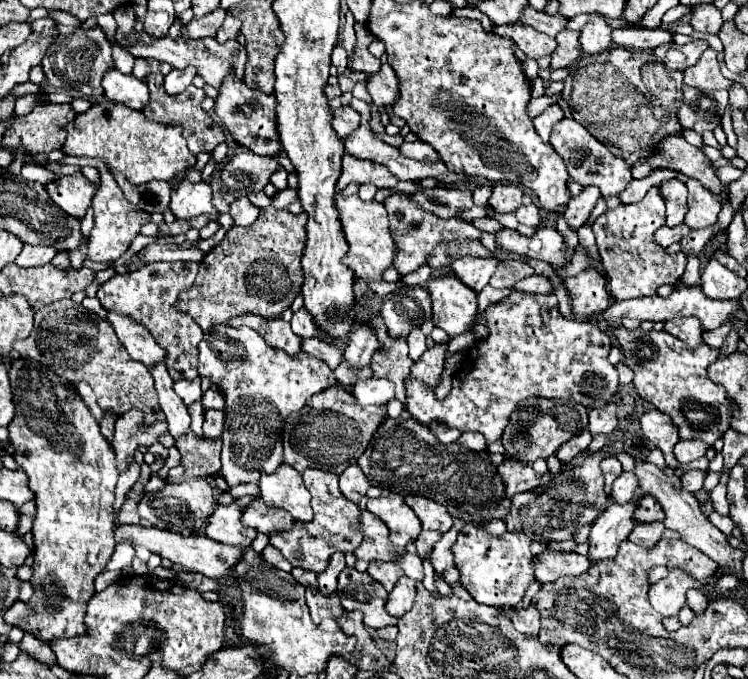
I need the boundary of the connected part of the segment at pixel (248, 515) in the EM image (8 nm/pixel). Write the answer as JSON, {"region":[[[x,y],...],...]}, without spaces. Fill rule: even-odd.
{"region":[[[256,498],[242,510],[242,522],[262,534],[270,534],[272,530],[290,530],[294,526],[294,518],[276,506],[266,506],[262,498]]]}

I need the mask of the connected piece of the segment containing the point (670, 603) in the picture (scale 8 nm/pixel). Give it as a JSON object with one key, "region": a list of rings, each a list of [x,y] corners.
{"region":[[[670,570],[668,578],[650,586],[650,604],[662,616],[678,616],[680,608],[686,604],[686,590],[700,588],[706,582],[710,582],[710,578],[696,580],[682,570]]]}

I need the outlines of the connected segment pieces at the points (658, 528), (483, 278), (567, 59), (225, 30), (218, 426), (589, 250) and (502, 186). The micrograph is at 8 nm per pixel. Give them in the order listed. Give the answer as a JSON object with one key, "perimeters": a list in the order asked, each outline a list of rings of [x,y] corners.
{"perimeters":[[[[652,522],[652,524],[636,524],[634,530],[630,532],[630,542],[646,546],[646,548],[654,548],[658,544],[658,540],[662,538],[664,532],[664,524],[662,522]]],[[[462,256],[452,262],[452,272],[474,292],[480,292],[498,266],[498,258],[468,258]]],[[[562,30],[562,32],[558,32],[556,42],[558,42],[558,46],[552,54],[552,68],[572,66],[582,54],[582,46],[578,42],[578,32]]],[[[226,14],[226,20],[224,20],[224,24],[220,26],[220,30],[218,30],[218,34],[216,34],[216,38],[222,38],[222,40],[232,40],[232,38],[236,38],[236,34],[240,32],[240,22],[238,22],[238,18],[234,18],[234,14]]],[[[206,410],[204,412],[204,436],[206,438],[216,438],[222,434],[224,428],[224,412],[222,410]]],[[[584,224],[580,230],[578,230],[578,240],[580,240],[580,246],[586,250],[586,254],[596,260],[600,258],[598,256],[598,250],[596,250],[596,242],[594,242],[594,234],[592,234],[592,228],[588,224]]],[[[496,183],[488,204],[496,212],[516,212],[522,206],[522,190],[514,184]]]]}

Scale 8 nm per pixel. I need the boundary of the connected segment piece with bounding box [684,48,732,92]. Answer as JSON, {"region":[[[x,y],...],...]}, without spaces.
{"region":[[[710,48],[702,52],[702,58],[694,66],[686,68],[684,84],[698,88],[698,90],[706,90],[706,92],[730,90],[730,86],[732,86],[732,82],[722,76],[716,52]]]}

